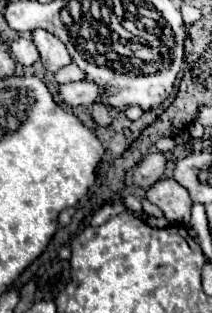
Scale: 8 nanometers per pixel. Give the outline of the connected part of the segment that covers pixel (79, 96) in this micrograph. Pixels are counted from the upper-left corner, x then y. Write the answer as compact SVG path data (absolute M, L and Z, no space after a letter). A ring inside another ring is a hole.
M84 81L58 85L58 95L60 95L60 101L70 107L78 107L78 105L88 107L94 101L100 101L100 89L96 89L96 85L92 85L92 83L84 83Z

